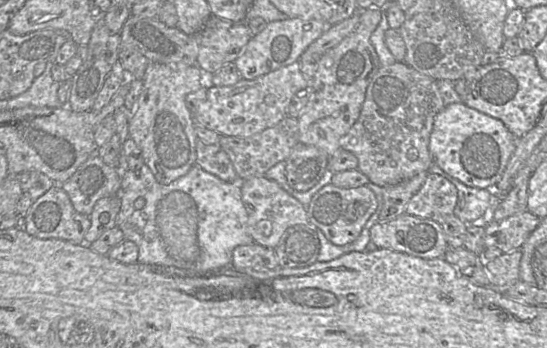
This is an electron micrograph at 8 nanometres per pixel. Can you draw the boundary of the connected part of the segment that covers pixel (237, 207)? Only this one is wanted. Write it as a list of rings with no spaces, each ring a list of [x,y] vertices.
[[[144,163],[140,169],[127,169],[121,173],[121,208],[116,225],[126,240],[138,246],[138,262],[173,266],[183,271],[183,276],[200,276],[207,271],[222,268],[232,262],[233,250],[240,245],[254,243],[247,230],[247,211],[242,201],[243,179],[225,182],[195,164],[187,174],[164,185],[156,181]]]

